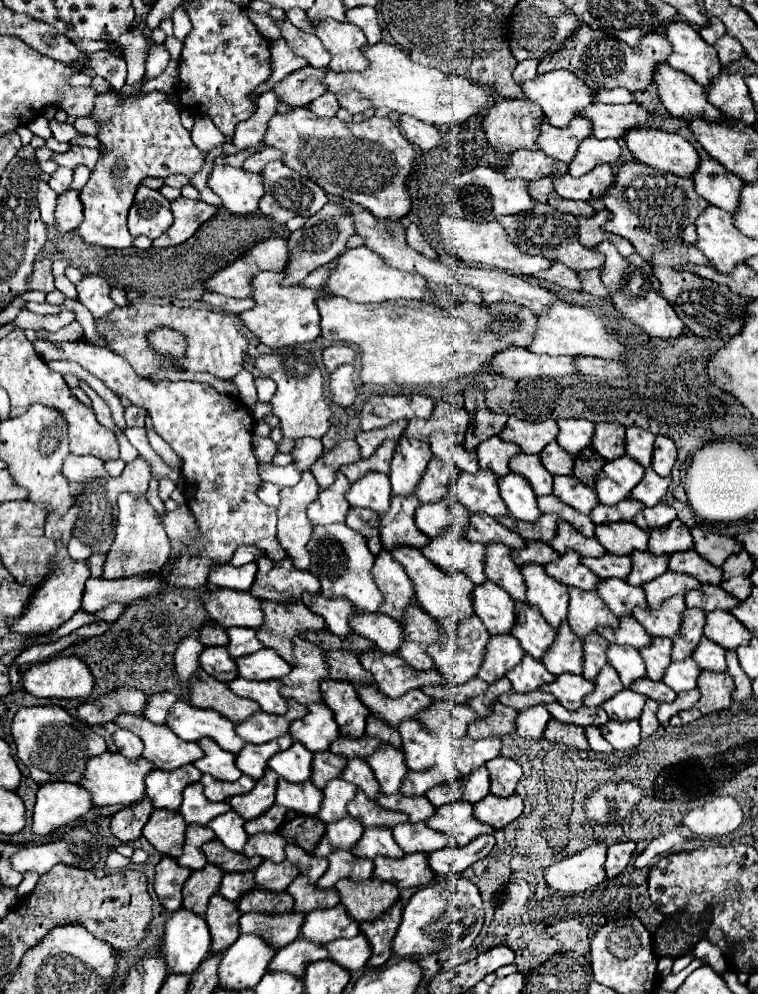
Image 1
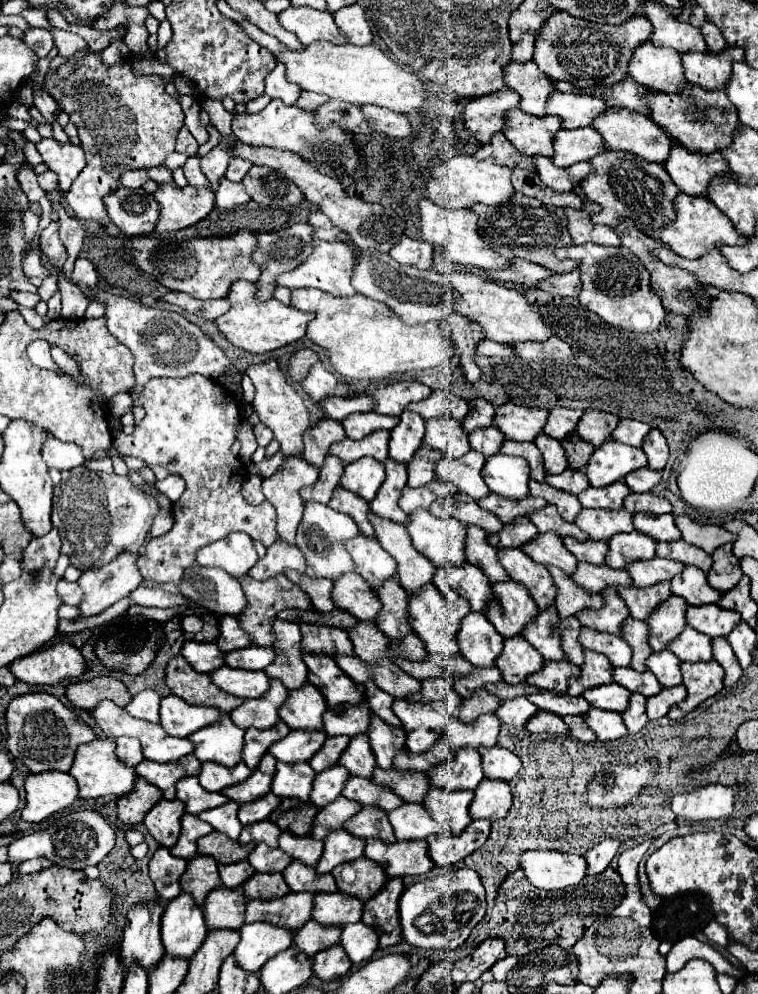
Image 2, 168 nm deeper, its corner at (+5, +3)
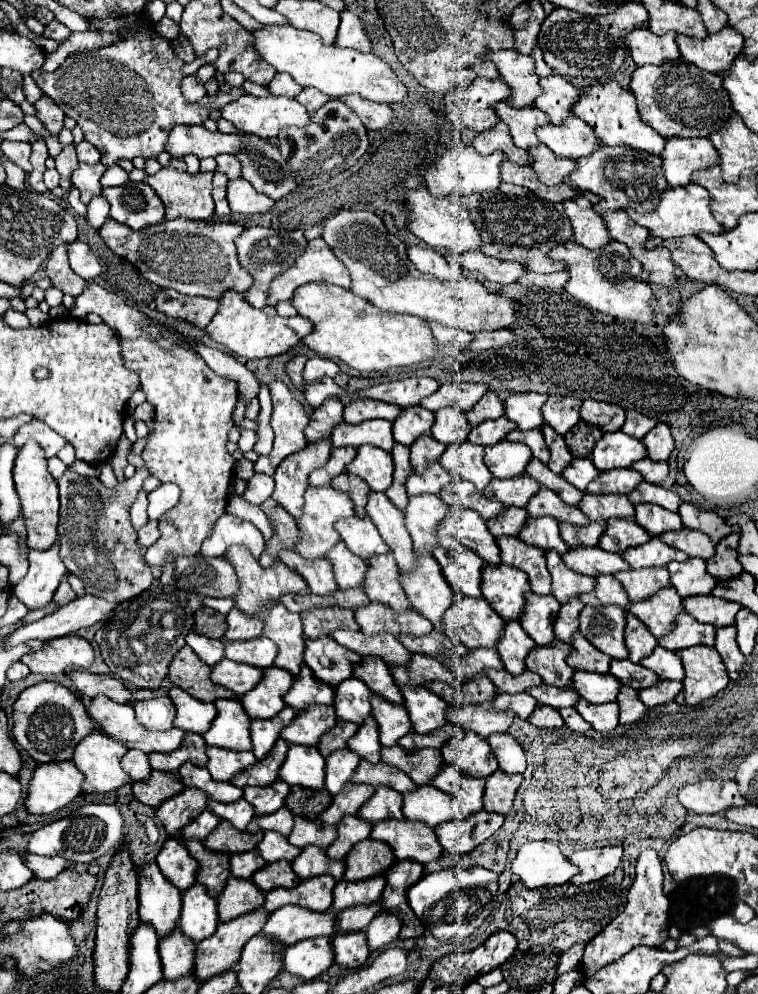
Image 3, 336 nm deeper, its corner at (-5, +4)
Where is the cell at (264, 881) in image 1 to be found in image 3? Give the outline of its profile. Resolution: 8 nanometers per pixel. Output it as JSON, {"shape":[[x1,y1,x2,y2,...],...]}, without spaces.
{"shape":[[265,832,263,840,257,844,261,856,265,862,277,862,277,860,293,860,301,850,293,844,289,844,289,840,285,836,281,836,279,832]]}

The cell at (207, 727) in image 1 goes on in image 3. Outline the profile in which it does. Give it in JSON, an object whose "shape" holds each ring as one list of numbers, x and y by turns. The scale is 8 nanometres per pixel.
{"shape":[[173,686,169,690,169,698,173,700,175,708,177,708,177,718,175,718,175,726,183,732,197,732,203,734,207,732,209,724,213,722,217,708,215,704,207,704,201,702,193,696,189,696,185,690,181,690,179,686]]}

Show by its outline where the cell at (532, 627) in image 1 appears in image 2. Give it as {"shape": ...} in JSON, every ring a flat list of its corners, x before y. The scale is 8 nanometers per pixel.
{"shape":[[495,583,493,597,497,597,497,601,493,601,493,609,485,615,505,639,519,637,523,629,539,615,533,597,525,587,521,587,521,583]]}

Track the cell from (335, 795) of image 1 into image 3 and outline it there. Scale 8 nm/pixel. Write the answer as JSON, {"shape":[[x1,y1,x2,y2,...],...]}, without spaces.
{"shape":[[349,748,331,752,331,756,325,758,325,788,333,796,339,794,343,786,351,780,351,774,355,772,357,764,359,764,357,752,351,752]]}

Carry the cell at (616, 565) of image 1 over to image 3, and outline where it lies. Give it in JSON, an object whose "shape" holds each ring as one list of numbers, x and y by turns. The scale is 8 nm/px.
{"shape":[[559,522,559,530,561,530,561,538,567,542,569,548,577,548,577,546,597,546,599,536,603,534,605,524,599,522,589,522,585,526,575,526,569,522]]}

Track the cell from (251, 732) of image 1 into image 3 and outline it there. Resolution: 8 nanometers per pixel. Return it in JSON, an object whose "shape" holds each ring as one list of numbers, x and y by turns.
{"shape":[[269,666,263,670,263,680,257,684,257,688,249,690,241,702,245,712,251,718,271,718,279,710,285,708,283,696,291,688,293,676,277,666]]}

